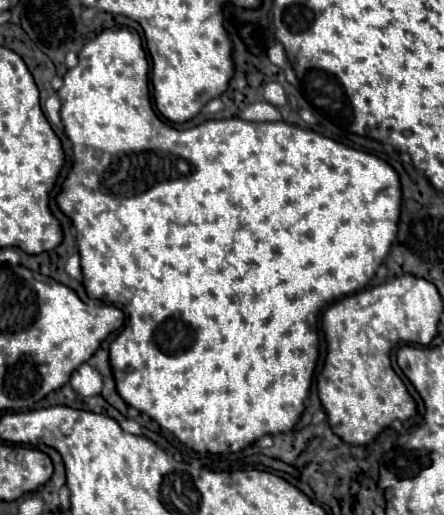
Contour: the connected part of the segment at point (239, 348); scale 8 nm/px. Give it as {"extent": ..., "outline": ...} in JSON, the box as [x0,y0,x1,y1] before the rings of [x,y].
{"extent":[55,29,401,453],"outline":[[[107,29],[81,49],[77,67],[65,73],[63,87],[57,91],[61,99],[61,121],[65,135],[73,145],[73,165],[55,201],[77,231],[75,241],[81,255],[83,287],[87,297],[109,305],[113,303],[127,313],[127,325],[109,347],[111,371],[121,399],[137,411],[149,415],[159,423],[161,429],[167,429],[185,447],[197,453],[237,453],[263,435],[292,430],[299,421],[319,355],[315,321],[319,313],[335,299],[365,289],[369,279],[375,275],[375,269],[387,257],[397,235],[401,205],[397,187],[401,191],[401,185],[393,167],[379,157],[351,149],[311,129],[287,125],[283,121],[251,123],[233,117],[205,121],[185,131],[173,129],[165,125],[151,107],[147,73],[147,57],[135,31]]]}

